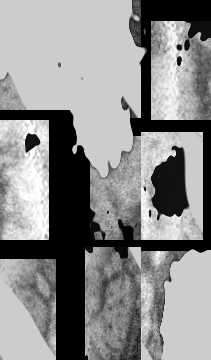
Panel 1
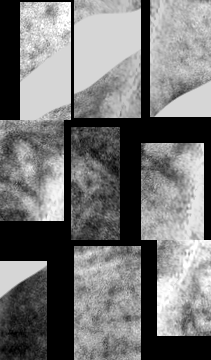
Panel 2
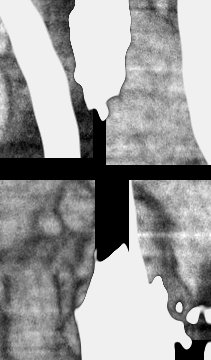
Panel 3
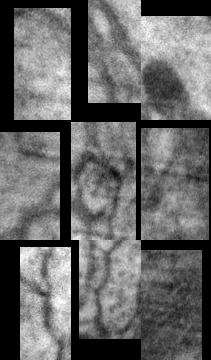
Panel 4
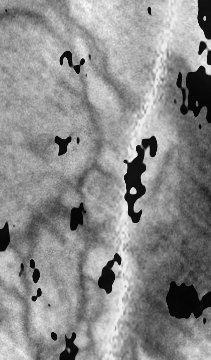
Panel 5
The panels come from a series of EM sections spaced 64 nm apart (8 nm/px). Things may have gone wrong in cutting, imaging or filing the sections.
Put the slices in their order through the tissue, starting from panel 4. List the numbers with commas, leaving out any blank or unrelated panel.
4, 5, 1, 3, 2

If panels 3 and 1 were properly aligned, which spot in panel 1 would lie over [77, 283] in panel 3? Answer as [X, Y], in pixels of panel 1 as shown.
[105, 284]

